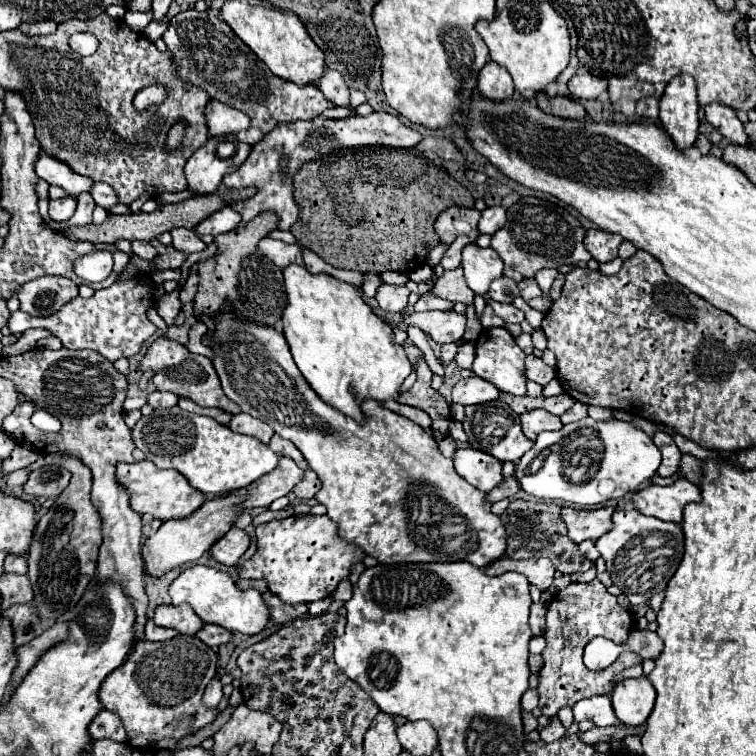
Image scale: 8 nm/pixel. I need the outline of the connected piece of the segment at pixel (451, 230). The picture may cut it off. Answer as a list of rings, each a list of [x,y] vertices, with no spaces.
[[[448,207],[438,215],[434,229],[440,241],[446,245],[450,245],[458,235],[468,235],[472,241],[476,241],[478,239],[478,219],[480,219],[480,211],[476,209]]]

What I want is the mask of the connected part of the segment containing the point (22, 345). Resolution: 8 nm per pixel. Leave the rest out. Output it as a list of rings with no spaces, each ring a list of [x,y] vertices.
[[[30,329],[30,331],[26,331],[14,345],[4,347],[4,355],[6,355],[6,357],[10,357],[10,355],[22,355],[22,353],[34,349],[34,345],[36,345],[38,339],[48,337],[48,335],[50,335],[50,333],[46,333],[44,329]]]

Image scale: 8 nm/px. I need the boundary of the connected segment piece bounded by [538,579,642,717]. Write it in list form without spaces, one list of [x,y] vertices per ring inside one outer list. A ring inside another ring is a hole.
[[[594,579],[590,583],[570,583],[562,589],[548,605],[546,613],[546,649],[542,653],[544,667],[540,669],[540,685],[538,685],[538,707],[546,717],[556,717],[562,707],[574,707],[580,699],[588,699],[594,695],[610,695],[612,679],[618,671],[642,663],[642,659],[634,653],[622,653],[610,667],[600,671],[590,671],[582,663],[584,647],[590,639],[604,635],[614,643],[626,643],[628,633],[632,629],[630,611],[622,609],[614,595],[606,591],[606,587]]]

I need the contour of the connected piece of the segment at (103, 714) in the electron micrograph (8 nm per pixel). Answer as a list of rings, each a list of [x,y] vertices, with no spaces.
[[[102,709],[96,715],[96,719],[92,721],[90,735],[92,735],[94,741],[112,739],[112,741],[118,741],[118,743],[126,743],[126,731],[124,731],[122,721],[118,721],[118,715],[114,715],[106,709]]]

